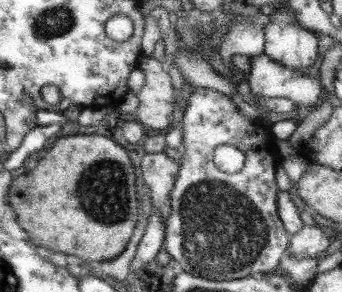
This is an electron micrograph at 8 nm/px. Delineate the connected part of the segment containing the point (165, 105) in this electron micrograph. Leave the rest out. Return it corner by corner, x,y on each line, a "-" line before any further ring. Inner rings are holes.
152,56
139,58
139,69
146,76
146,83
137,94
140,100
131,118
151,130
167,131
173,126
173,110
177,106
176,89
166,66

